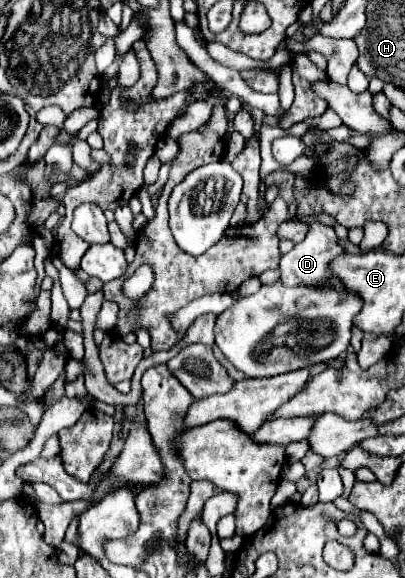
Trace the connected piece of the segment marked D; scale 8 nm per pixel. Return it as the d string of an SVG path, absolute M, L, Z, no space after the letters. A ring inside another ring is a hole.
M317 221L309 223L309 233L307 237L297 243L289 253L285 253L281 257L281 283L289 285L289 287L297 287L297 285L305 285L305 287L323 287L323 285L329 285L333 287L335 291L343 293L345 285L343 281L329 269L331 261L339 255L345 255L345 249L341 247L333 227L327 227L327 225L321 225Z

